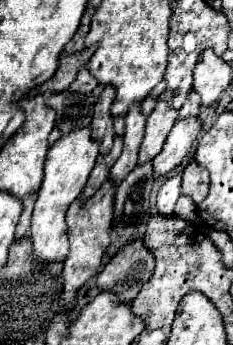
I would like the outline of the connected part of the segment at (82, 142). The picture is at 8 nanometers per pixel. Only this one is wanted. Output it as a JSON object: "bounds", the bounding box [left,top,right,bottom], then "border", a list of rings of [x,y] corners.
{"bounds":[31,128,99,262],"border":[[[81,128],[77,132],[69,132],[67,136],[61,136],[47,154],[47,164],[45,164],[45,176],[39,188],[39,198],[35,202],[33,210],[33,220],[31,220],[31,242],[33,242],[33,252],[47,262],[59,260],[63,262],[69,252],[69,238],[67,238],[67,222],[65,222],[65,212],[69,204],[79,198],[83,192],[87,178],[95,166],[95,160],[99,156],[99,144],[91,138],[89,128]]]}

